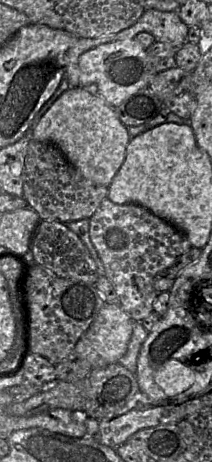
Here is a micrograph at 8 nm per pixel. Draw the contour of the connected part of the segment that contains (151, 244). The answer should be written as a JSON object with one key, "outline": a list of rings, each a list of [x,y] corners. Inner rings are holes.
{"outline":[[[105,198],[89,220],[90,220],[90,238],[101,260],[103,261],[106,277],[112,282],[115,288],[119,300],[119,305],[134,321],[142,321],[145,317],[150,315],[152,312],[154,312],[154,302],[158,295],[158,292],[154,288],[154,281],[156,277],[160,273],[163,273],[171,265],[173,265],[181,255],[183,255],[188,250],[190,250],[190,248],[192,247],[191,243],[187,239],[184,232],[179,230],[173,224],[163,220],[162,218],[156,216],[155,214],[153,214],[152,212],[150,212],[149,210],[138,204],[133,204],[133,203],[115,204],[109,199]]]}

